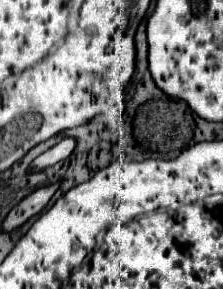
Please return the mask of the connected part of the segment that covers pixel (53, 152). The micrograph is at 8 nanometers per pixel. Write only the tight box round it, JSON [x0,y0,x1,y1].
[31,136,77,170]

